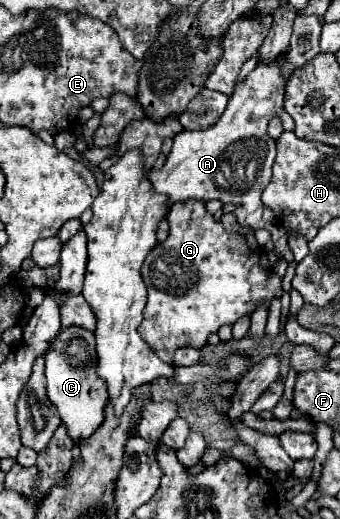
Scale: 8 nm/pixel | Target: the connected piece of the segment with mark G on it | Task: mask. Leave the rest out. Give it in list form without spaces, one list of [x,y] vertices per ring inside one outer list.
[[[185,201],[175,203],[167,215],[169,235],[163,243],[157,243],[143,261],[141,275],[147,285],[149,301],[143,311],[143,321],[139,331],[143,339],[157,351],[157,355],[165,361],[173,361],[173,351],[177,347],[195,347],[201,349],[207,343],[209,333],[217,331],[221,325],[233,325],[239,317],[251,315],[259,301],[271,301],[271,297],[281,295],[281,277],[273,271],[267,271],[259,265],[261,247],[253,235],[253,229],[241,227],[235,221],[235,215],[225,215],[225,227],[207,213],[203,201]]]

